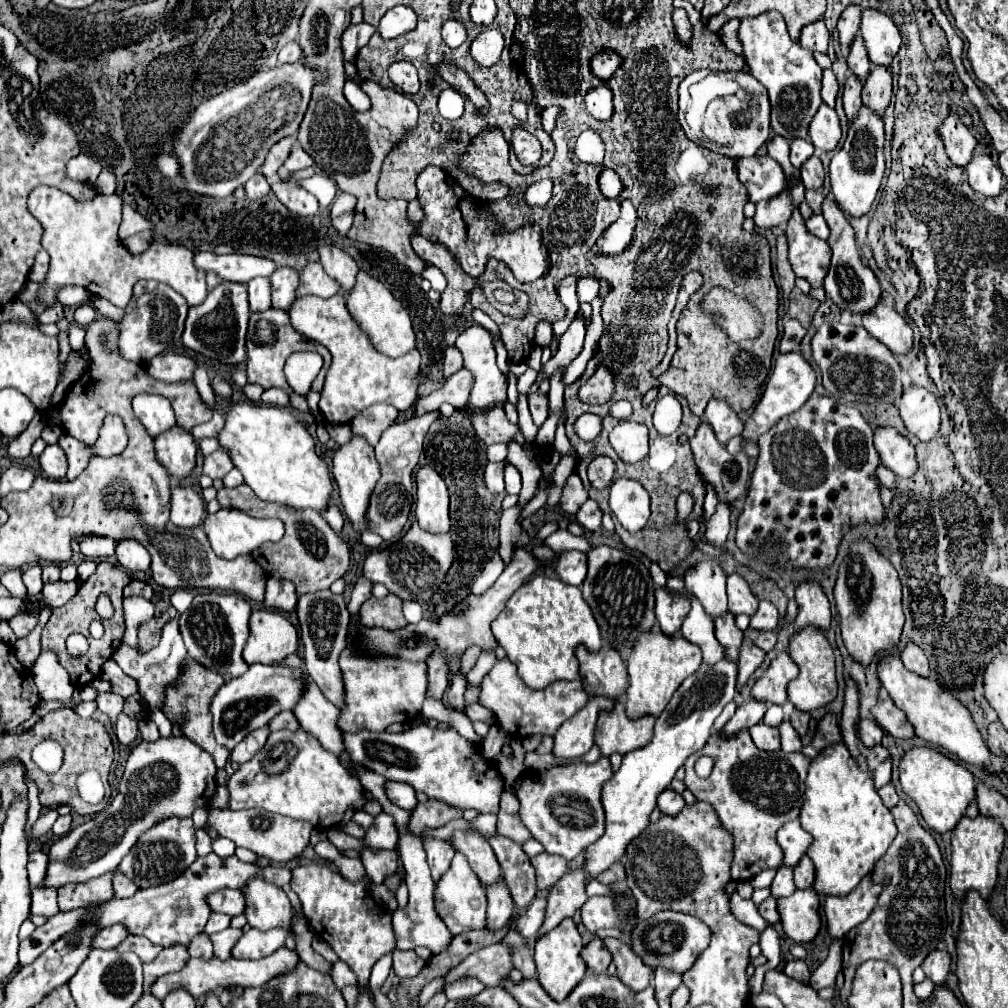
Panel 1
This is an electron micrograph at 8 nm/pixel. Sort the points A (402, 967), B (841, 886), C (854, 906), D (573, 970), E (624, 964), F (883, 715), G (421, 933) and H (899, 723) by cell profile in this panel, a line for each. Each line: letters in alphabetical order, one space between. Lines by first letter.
A
B
C
D
E
F H
G

